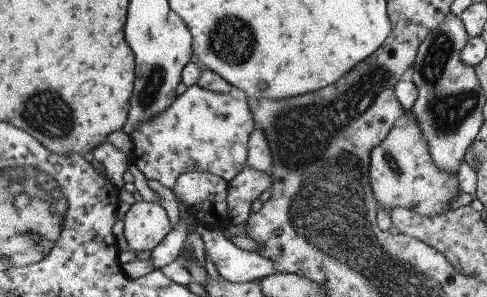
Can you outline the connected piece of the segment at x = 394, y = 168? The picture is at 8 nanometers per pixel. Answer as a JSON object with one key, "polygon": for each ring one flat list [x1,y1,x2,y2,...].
{"polygon":[[405,109,403,114,408,115,405,125,393,125,382,138,382,141,370,150,367,172,372,193,378,206,382,206,387,210,406,208,428,218,439,216,447,212,450,199,460,192,457,184,457,173,447,174,431,160,428,144,423,138,416,118,408,112,408,109]]}

